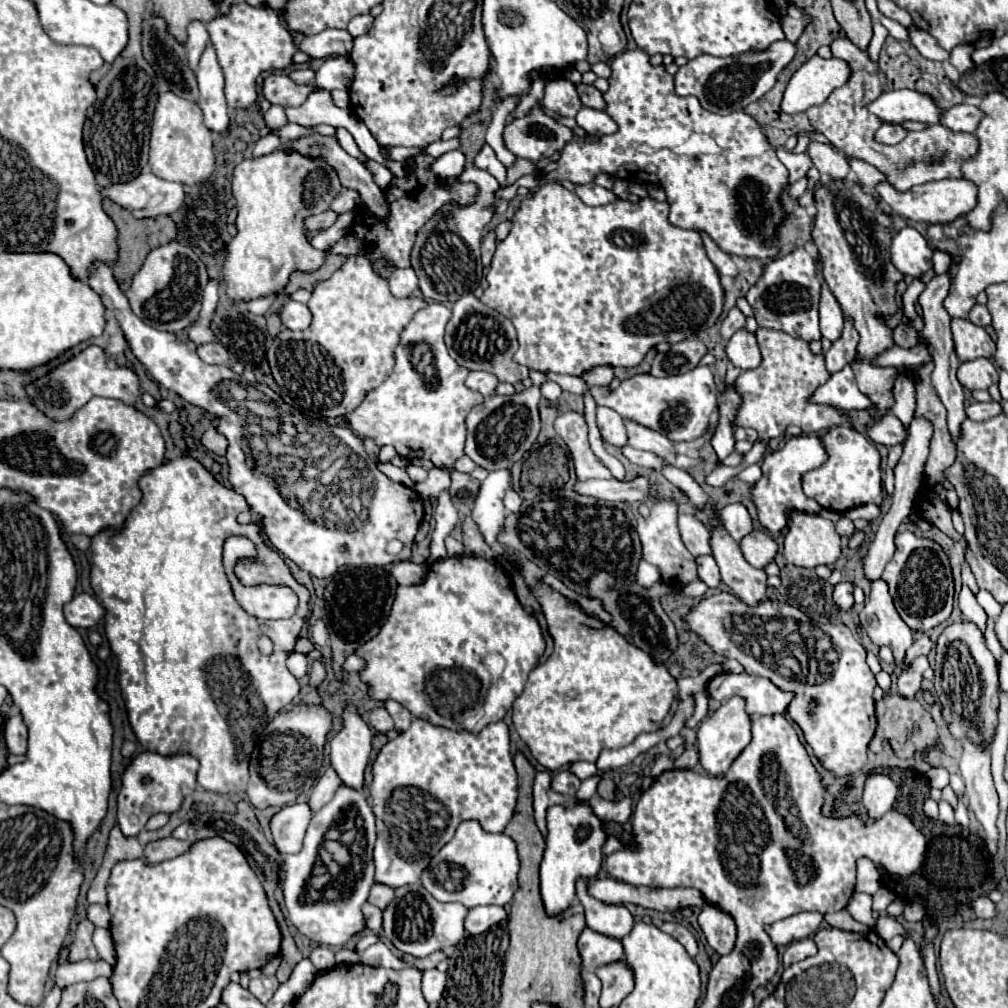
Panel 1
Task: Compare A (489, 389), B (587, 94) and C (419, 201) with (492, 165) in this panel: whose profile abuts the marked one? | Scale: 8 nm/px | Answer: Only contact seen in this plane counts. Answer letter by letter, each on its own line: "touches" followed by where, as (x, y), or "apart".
A: apart
B: apart
C: apart

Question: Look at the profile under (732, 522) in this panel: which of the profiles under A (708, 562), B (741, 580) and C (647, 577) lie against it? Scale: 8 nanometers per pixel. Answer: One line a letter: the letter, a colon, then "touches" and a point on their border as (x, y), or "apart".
A: apart
B: touches (729, 534)
C: apart

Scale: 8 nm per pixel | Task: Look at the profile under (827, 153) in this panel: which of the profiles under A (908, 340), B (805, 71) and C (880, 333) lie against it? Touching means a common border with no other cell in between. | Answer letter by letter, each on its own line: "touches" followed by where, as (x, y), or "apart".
A: apart
B: apart
C: touches (837, 179)

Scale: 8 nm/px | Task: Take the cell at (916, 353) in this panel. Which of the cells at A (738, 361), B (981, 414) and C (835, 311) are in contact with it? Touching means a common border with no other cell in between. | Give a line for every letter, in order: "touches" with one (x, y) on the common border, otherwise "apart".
A: apart
B: apart
C: apart

